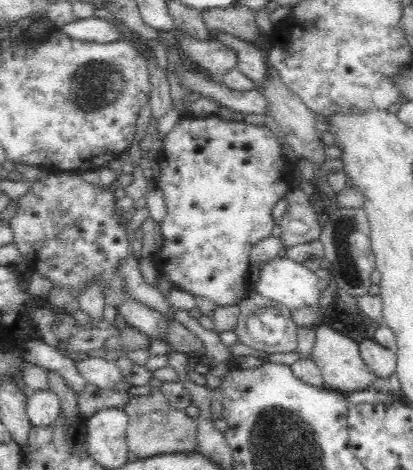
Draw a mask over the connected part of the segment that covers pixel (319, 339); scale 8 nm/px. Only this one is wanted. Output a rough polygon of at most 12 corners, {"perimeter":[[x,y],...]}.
{"perimeter":[[317,323],[310,359],[324,388],[373,388],[378,376],[351,340]]}

